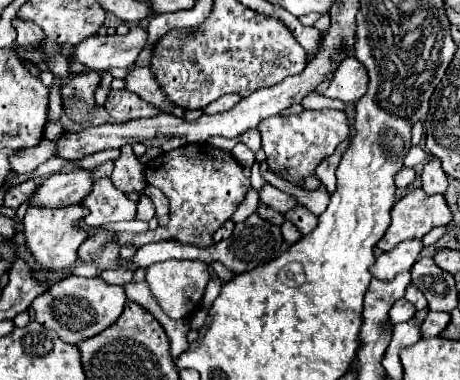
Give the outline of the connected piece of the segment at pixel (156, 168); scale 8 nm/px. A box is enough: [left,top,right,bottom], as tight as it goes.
[116,143,250,247]

